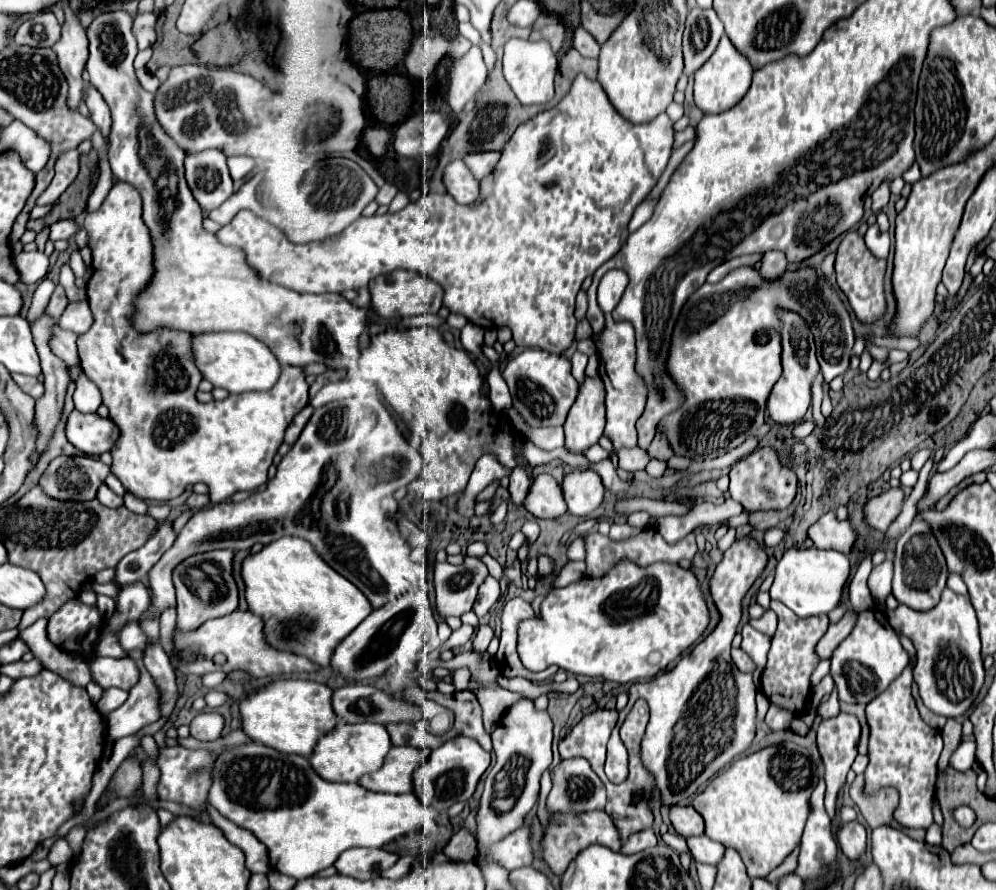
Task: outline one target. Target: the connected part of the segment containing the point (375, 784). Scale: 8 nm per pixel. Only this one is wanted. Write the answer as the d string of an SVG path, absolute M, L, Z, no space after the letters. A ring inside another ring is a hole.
M412 745L392 747L384 767L376 775L364 775L360 785L378 793L410 793L414 791L414 773L426 759L428 751Z

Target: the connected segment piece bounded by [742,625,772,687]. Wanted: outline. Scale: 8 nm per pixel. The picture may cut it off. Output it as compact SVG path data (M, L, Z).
M744 625L744 629L742 629L742 649L750 655L750 659L756 665L756 669L752 671L756 687L760 687L760 677L766 667L771 639L772 637L756 631L752 625Z

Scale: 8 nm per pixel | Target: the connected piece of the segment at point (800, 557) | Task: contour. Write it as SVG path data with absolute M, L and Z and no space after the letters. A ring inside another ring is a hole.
M788 549L776 565L770 597L788 605L798 617L828 615L840 605L844 587L850 577L850 559L844 553L810 549Z

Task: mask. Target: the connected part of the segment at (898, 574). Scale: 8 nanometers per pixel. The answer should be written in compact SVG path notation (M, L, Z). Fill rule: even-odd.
M914 521L904 535L896 543L896 557L894 557L894 581L892 593L898 603L904 603L916 611L928 611L936 607L940 595L946 587L949 571L944 563L944 555L930 531L930 527L922 521Z

